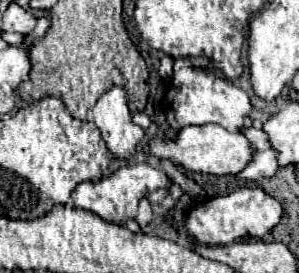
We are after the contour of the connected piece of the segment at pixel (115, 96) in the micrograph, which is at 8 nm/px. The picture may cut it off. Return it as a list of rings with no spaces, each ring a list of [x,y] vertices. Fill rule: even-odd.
[[[121,87],[109,89],[105,95],[99,97],[91,111],[109,153],[117,159],[131,159],[137,145],[143,141],[145,131],[133,123],[125,91]]]

